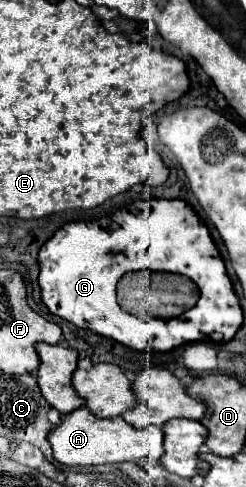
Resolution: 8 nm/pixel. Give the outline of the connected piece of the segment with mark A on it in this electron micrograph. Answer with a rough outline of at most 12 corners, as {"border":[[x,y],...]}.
{"border":[[85,406],[49,434],[55,460],[161,464],[163,430]]}

